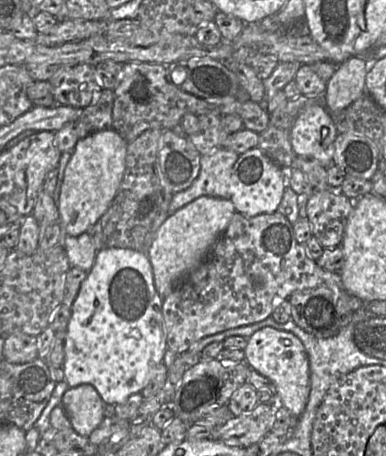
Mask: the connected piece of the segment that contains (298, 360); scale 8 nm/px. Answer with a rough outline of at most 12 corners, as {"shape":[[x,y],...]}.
{"shape":[[266,326],[248,338],[246,364],[275,384],[300,417],[309,360],[291,332]]}

